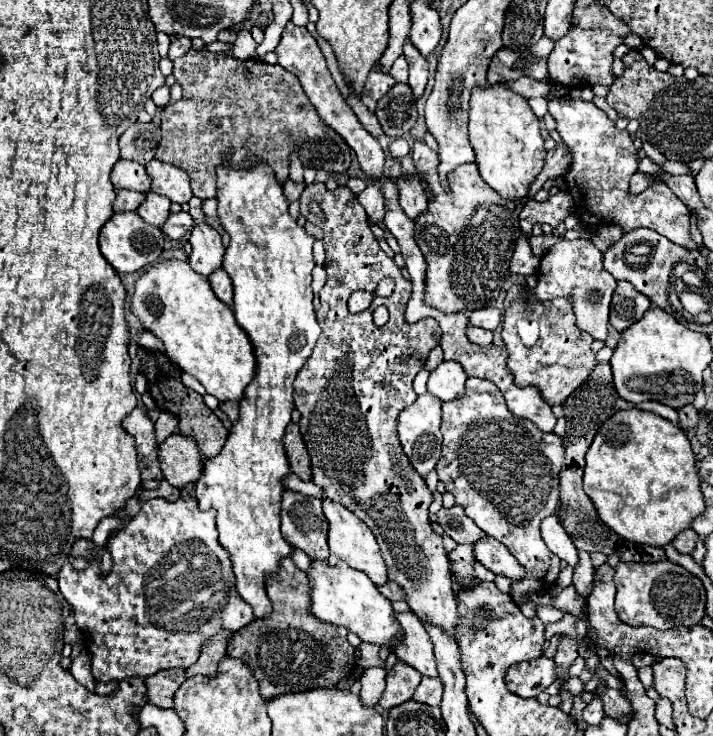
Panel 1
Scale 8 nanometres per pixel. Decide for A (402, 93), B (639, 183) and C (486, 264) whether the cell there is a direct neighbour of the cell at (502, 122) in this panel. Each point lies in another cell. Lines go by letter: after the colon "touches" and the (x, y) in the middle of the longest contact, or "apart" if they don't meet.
A: apart
B: apart
C: touches (492, 187)

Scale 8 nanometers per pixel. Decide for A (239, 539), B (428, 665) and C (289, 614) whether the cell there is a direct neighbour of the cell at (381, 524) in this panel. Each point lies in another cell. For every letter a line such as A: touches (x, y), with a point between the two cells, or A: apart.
A: touches (307, 358)
B: touches (417, 616)
C: apart

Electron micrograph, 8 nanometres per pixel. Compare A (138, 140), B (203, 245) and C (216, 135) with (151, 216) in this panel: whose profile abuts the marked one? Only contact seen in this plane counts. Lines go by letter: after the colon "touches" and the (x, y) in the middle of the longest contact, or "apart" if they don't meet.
A: apart
B: apart
C: apart

